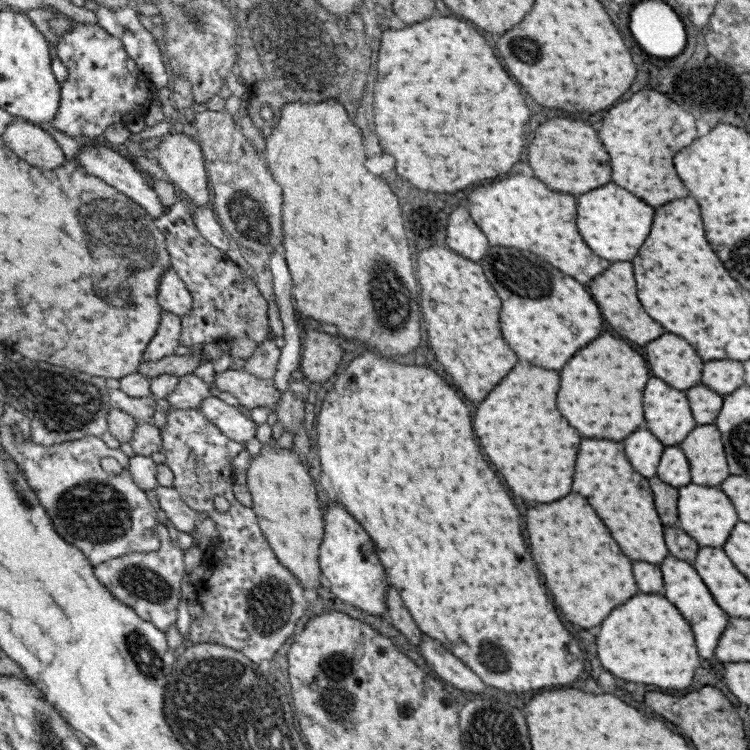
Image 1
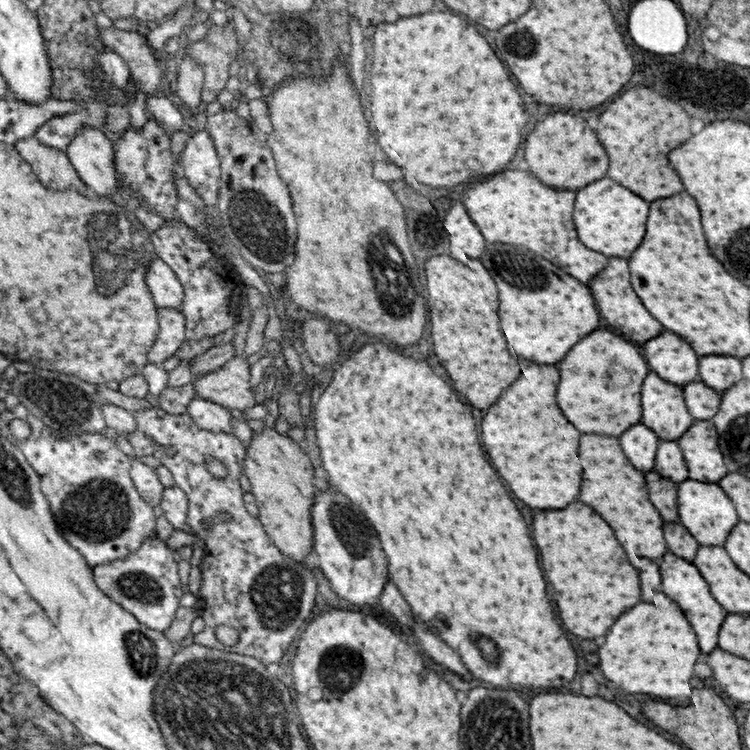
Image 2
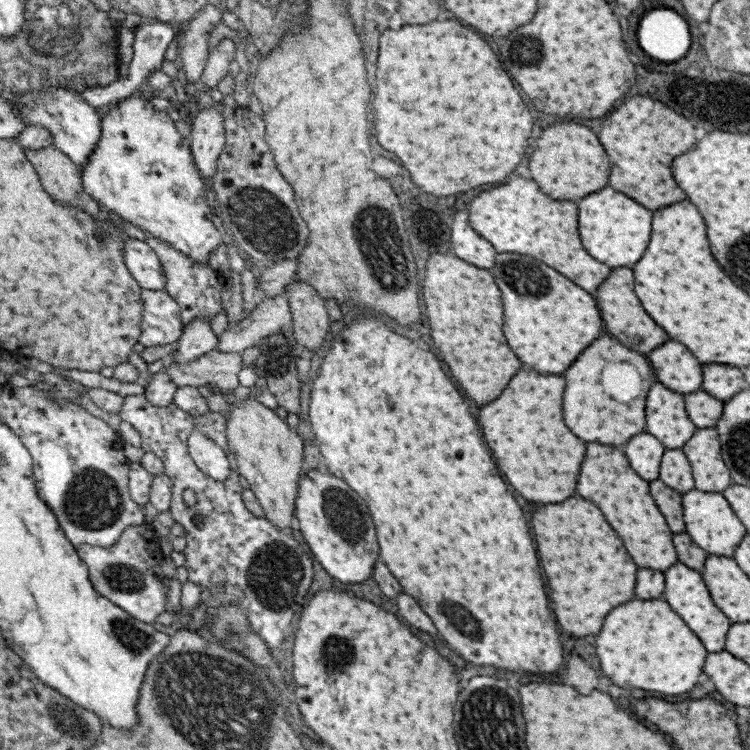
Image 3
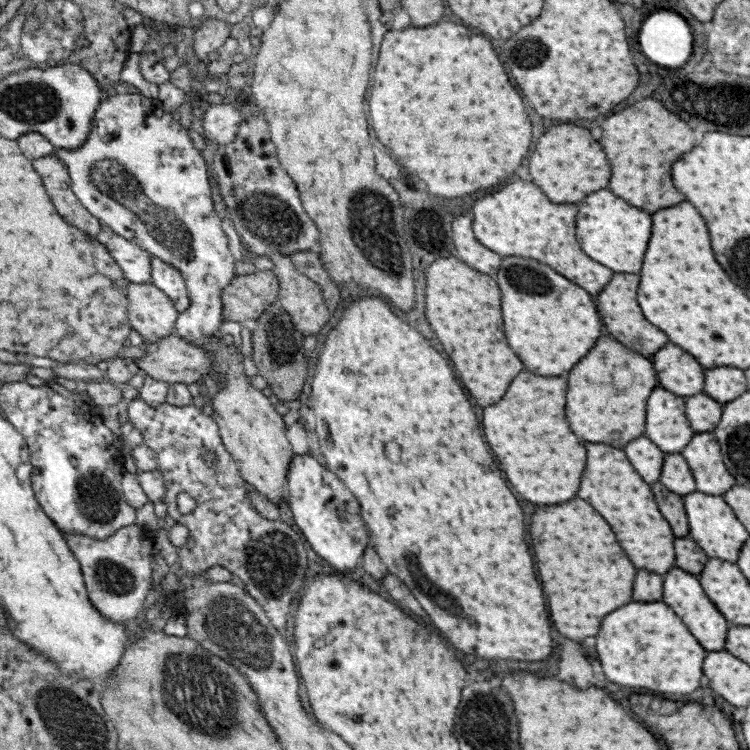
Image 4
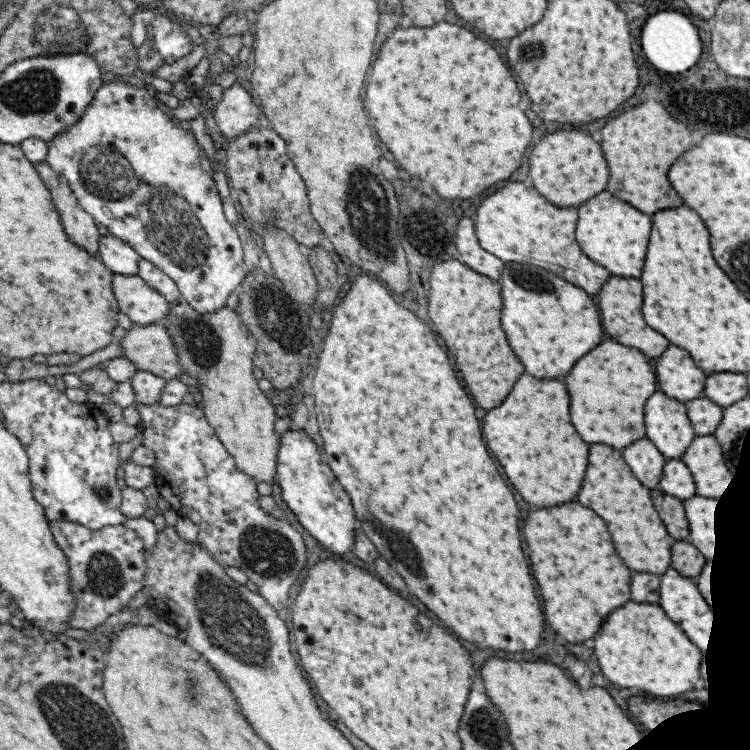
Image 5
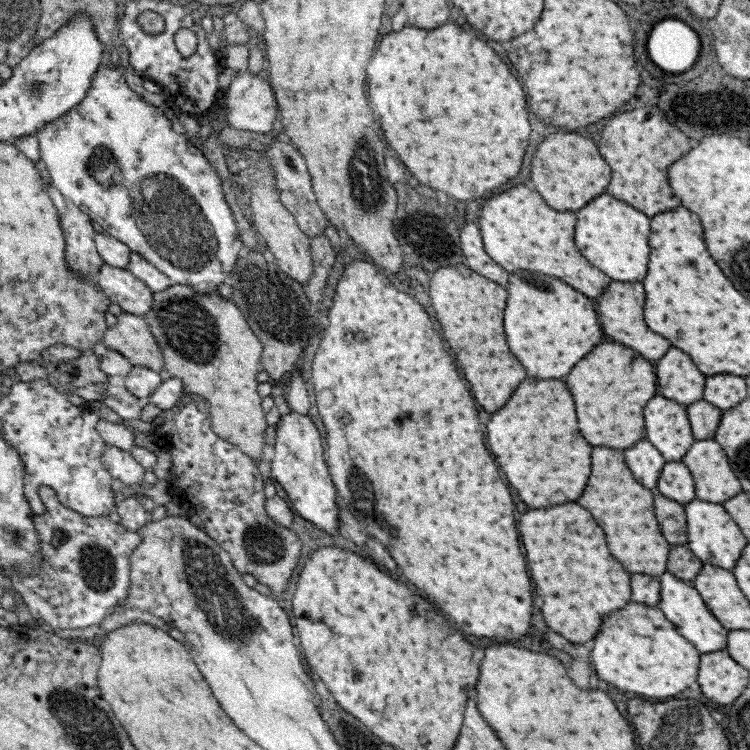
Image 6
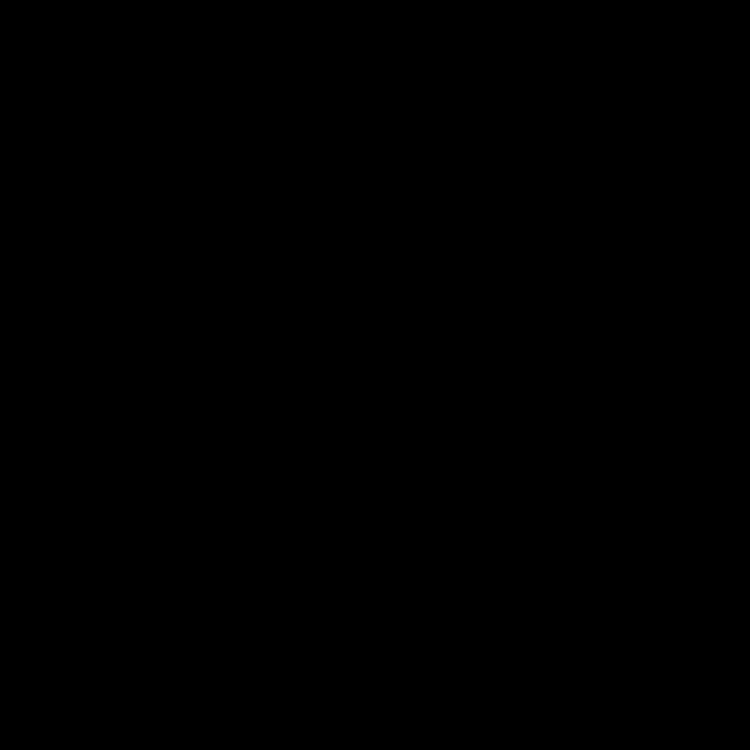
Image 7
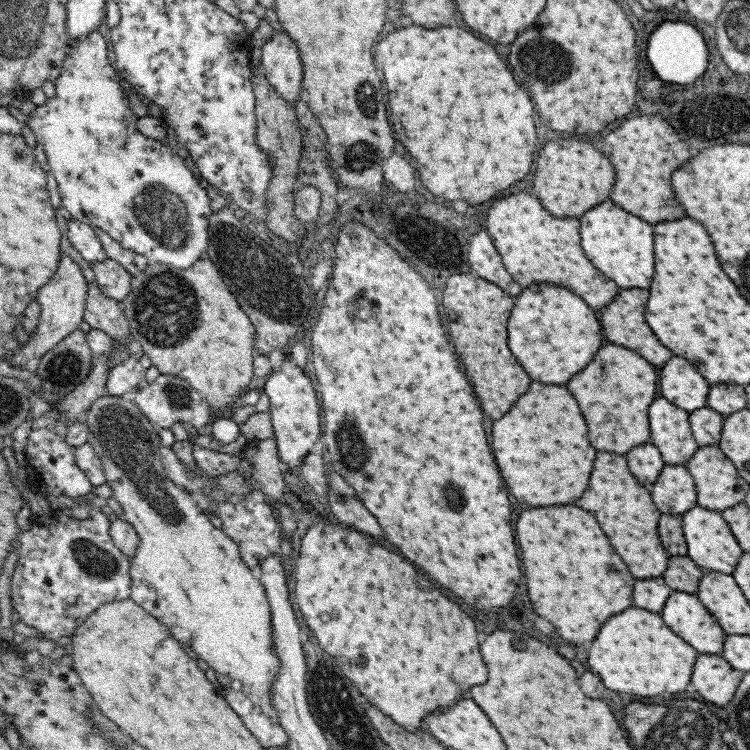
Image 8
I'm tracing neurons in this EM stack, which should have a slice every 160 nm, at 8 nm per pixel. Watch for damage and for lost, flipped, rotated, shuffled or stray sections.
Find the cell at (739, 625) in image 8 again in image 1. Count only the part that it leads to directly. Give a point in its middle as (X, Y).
(731, 591)

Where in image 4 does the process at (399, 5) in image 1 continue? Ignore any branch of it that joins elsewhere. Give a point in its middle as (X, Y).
(424, 6)

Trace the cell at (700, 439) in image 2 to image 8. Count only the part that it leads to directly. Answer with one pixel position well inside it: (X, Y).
(719, 487)

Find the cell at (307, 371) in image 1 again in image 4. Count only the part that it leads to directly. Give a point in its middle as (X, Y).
(302, 298)

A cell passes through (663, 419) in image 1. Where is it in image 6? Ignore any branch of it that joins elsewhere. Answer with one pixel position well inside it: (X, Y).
(666, 425)

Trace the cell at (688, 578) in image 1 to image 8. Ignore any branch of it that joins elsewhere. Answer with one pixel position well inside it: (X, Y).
(683, 614)

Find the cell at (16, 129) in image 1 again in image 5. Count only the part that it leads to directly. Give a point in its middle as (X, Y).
(84, 229)

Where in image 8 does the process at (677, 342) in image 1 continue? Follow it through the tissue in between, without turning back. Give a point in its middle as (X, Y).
(679, 383)

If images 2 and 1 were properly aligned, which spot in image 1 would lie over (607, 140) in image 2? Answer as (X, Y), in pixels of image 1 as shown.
(610, 146)

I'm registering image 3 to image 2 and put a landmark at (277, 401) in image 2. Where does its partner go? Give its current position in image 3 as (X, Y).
(274, 395)

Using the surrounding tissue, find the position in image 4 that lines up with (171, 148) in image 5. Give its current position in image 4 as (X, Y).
(171, 148)

